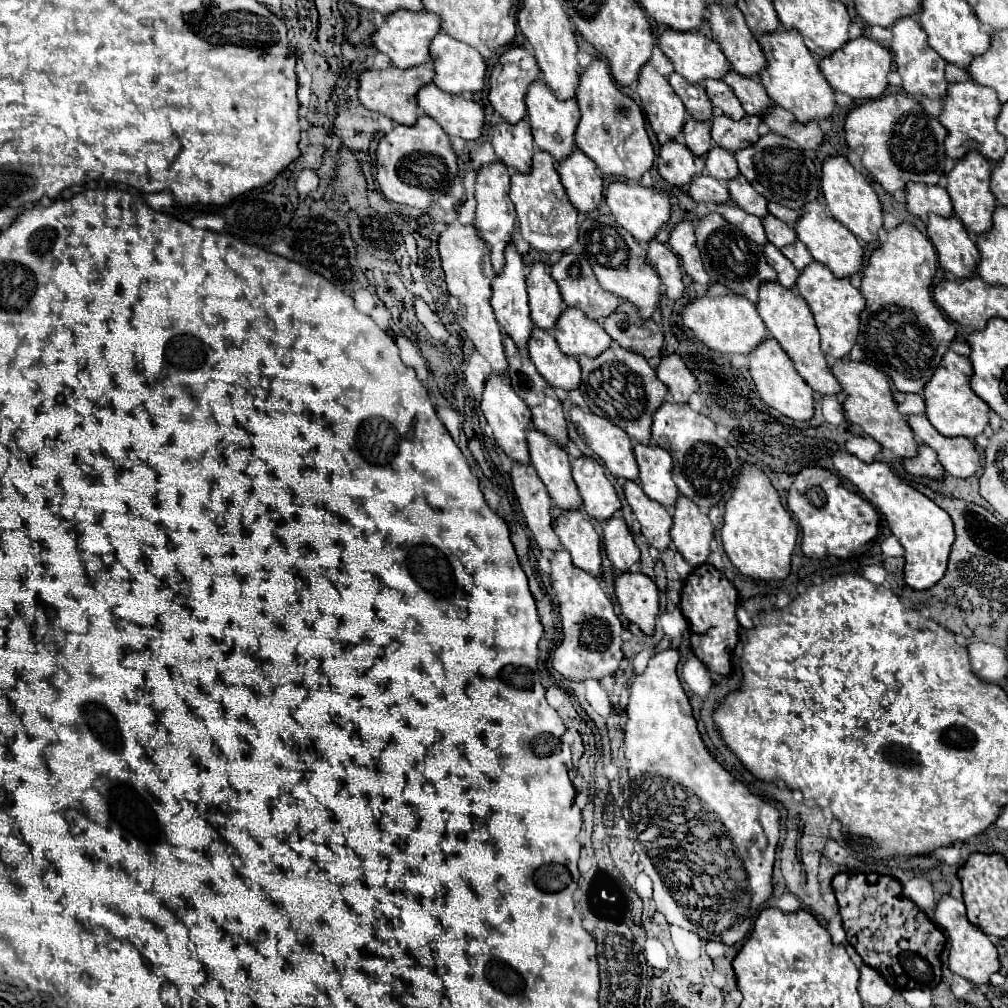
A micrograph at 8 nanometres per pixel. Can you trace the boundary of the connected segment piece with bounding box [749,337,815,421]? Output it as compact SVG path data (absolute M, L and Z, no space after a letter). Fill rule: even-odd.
M767 337L751 355L749 355L749 361L751 361L751 377L757 385L757 391L761 395L761 399L777 409L781 415L793 419L793 421L809 421L813 417L813 411L815 411L815 391L801 379L801 375L797 373L797 369L793 367L791 359L787 357L787 353L781 349L781 345Z

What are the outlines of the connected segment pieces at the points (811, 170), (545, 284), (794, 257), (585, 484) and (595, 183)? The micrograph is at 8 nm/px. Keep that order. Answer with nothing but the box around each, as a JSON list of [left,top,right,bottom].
[[735,133,823,211],[527,263,563,331],[781,241,813,269],[571,457,621,523],[557,151,603,213]]

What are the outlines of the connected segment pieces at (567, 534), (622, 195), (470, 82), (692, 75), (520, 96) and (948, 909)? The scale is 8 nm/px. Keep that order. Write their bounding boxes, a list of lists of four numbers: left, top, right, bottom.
[[553,507,601,577],[605,183,671,245],[431,33,487,95],[657,29,731,83],[489,45,541,123],[935,895,1001,985]]

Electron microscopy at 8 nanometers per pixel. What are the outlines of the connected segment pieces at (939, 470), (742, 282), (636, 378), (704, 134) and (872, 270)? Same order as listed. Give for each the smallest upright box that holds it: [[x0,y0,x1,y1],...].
[[903,445,945,481],[695,211,777,303],[579,345,667,445],[683,117,713,157],[857,223,955,393]]

